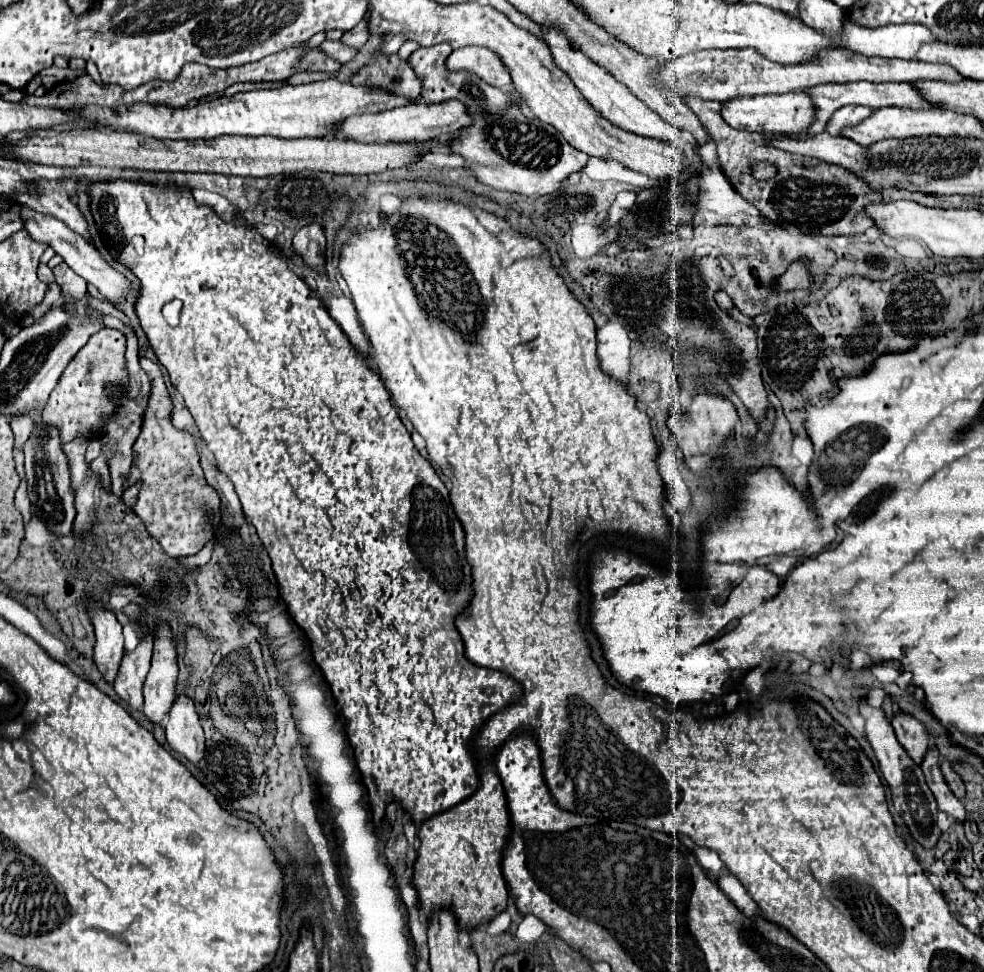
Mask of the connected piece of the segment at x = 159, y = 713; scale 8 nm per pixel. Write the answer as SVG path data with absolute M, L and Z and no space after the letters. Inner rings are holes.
M161 626L155 638L151 670L143 686L143 714L153 722L161 724L165 714L175 702L175 684L177 684L177 652L171 642L171 632L167 626Z

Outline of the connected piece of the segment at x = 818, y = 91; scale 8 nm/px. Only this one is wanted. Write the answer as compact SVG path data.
M851 82L851 84L819 84L809 88L807 92L811 92L813 104L817 106L816 119L808 132L811 135L819 134L825 130L831 114L847 104L861 104L873 110L879 108L889 108L889 106L897 106L897 108L933 108L933 110L943 110L939 106L927 104L927 100L923 100L923 96L919 96L919 92L915 92L913 84L897 84L897 82L885 82L885 84L873 84L873 82Z

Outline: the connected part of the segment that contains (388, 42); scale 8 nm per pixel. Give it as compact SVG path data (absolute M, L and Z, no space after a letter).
M398 34L397 36L386 36L379 52L386 55L395 54L406 41L407 37L402 34Z

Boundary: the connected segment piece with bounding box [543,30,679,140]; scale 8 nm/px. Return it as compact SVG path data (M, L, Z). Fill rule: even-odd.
M545 30L543 36L545 36L547 46L551 48L555 64L573 80L573 84L591 102L591 106L601 112L601 116L605 116L615 126L621 126L623 130L629 130L633 134L641 134L641 136L649 136L649 138L661 138L661 140L675 140L679 136L677 128L667 124L659 114L651 112L651 108L647 108L647 104L643 104L633 92L629 92L621 82L617 82L605 68L593 64L585 54L575 50L563 34L559 34L555 30Z

